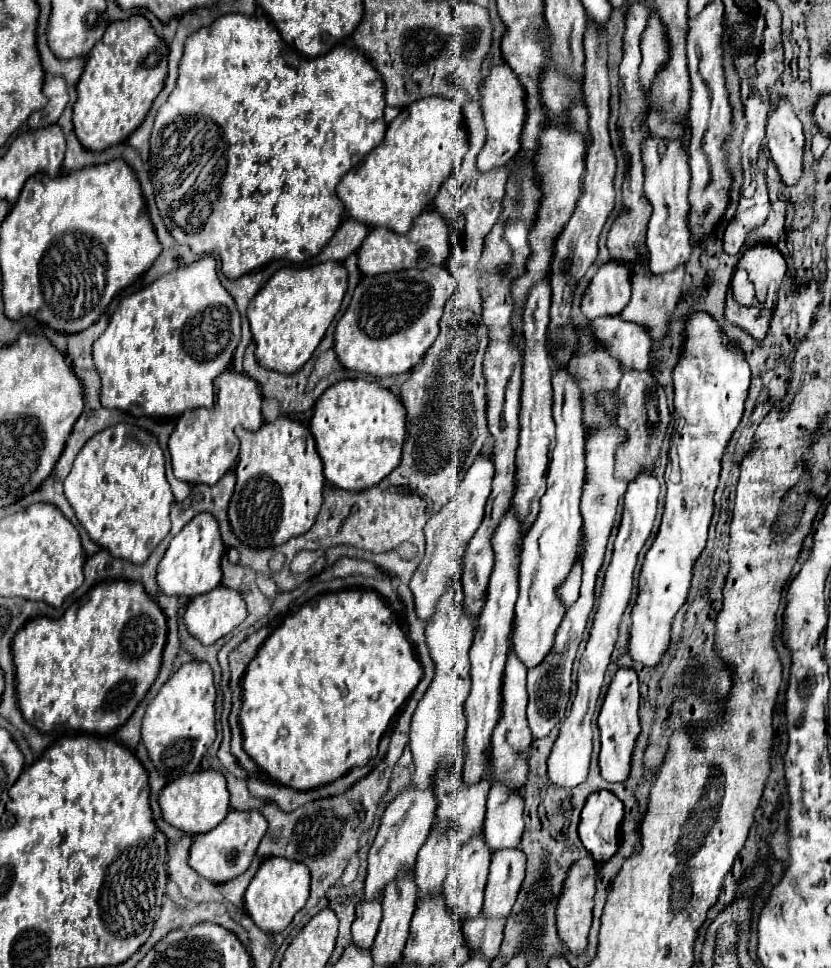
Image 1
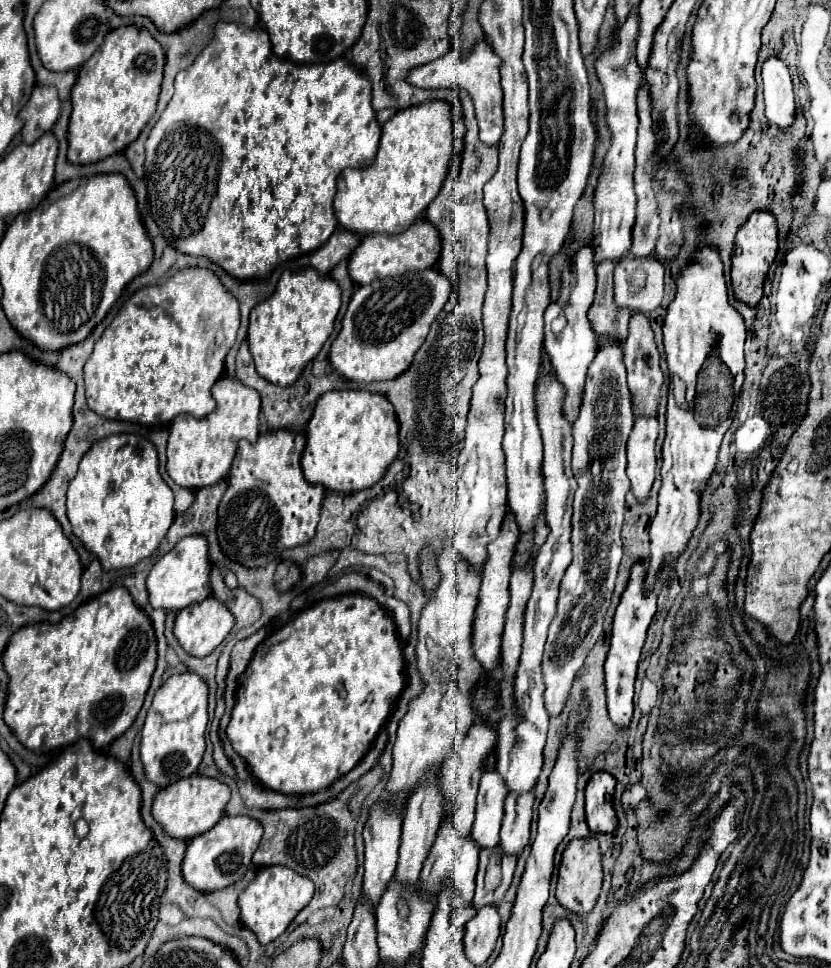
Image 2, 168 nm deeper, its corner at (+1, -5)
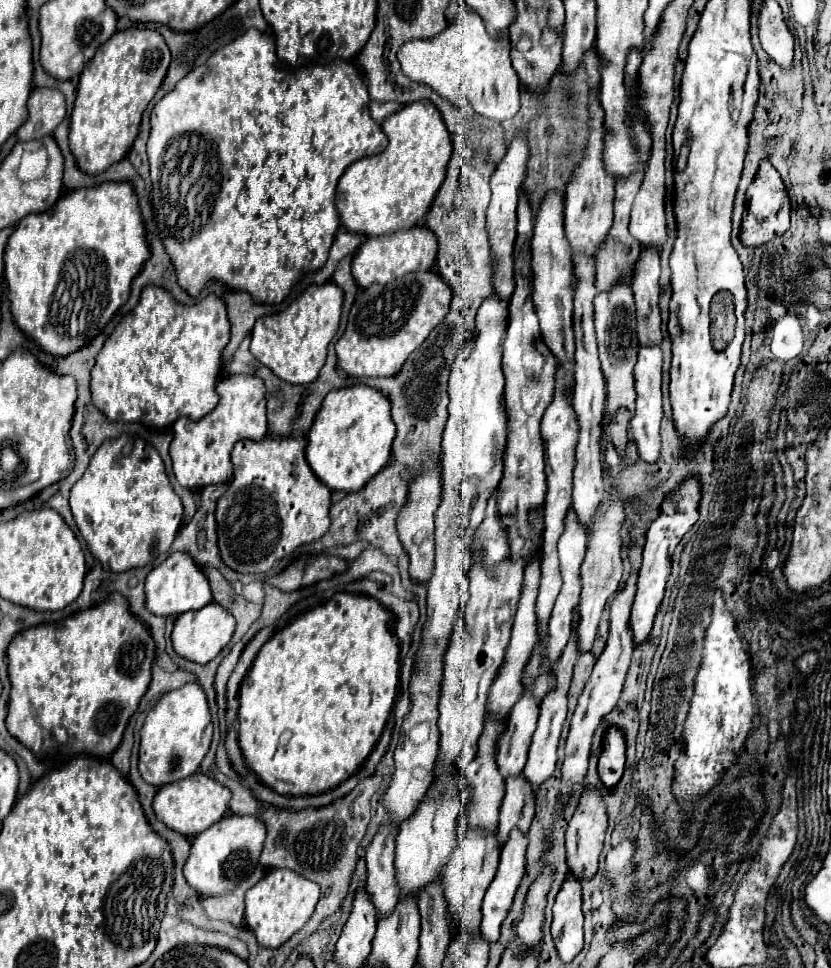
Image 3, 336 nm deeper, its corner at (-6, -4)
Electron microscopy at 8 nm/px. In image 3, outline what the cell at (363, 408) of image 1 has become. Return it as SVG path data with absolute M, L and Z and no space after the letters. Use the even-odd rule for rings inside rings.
M357 384L327 394L309 430L305 456L315 476L327 484L329 490L357 492L385 468L391 456L393 438L395 424L391 420L391 402L379 390Z

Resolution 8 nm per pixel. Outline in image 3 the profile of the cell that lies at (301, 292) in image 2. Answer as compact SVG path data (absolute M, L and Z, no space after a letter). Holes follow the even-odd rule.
M327 282L323 286L309 286L289 308L275 316L263 316L255 322L251 332L251 354L271 368L275 376L289 384L309 384L319 376L325 364L327 346L339 330L339 316L343 304L343 290Z

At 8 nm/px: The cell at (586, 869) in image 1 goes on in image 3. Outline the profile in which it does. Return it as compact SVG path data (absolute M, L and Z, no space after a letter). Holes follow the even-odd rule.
M597 786L585 788L573 818L569 820L567 834L565 834L567 864L573 870L573 874L579 876L581 880L591 880L595 876L595 872L597 872L597 858L599 858L599 852L603 848L605 830L607 830L607 806L603 802L603 796L601 796Z

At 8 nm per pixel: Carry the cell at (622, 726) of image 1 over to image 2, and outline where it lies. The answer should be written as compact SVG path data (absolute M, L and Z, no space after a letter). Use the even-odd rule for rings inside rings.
M636 563L632 567L630 583L626 591L622 593L620 605L614 615L614 627L612 627L612 639L610 639L610 651L606 659L606 705L608 705L608 717L618 729L628 729L632 721L632 697L634 697L634 679L636 679L636 667L640 661L642 645L646 641L646 629L652 621L652 615L656 613L656 593L652 591L650 597L644 597L644 575L646 565Z

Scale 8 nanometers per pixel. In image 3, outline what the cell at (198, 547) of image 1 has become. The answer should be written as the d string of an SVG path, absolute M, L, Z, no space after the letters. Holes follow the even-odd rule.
M185 552L171 554L165 562L155 566L145 580L145 608L155 616L179 616L189 610L201 610L211 602L211 588L203 570Z

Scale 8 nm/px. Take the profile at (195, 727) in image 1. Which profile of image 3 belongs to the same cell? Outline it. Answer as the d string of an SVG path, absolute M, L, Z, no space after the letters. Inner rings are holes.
M189 682L177 690L163 694L147 714L141 728L139 774L143 776L143 780L147 780L147 784L153 786L163 786L191 776L193 772L197 772L203 756L207 754L211 736L213 724L207 698L197 682Z

